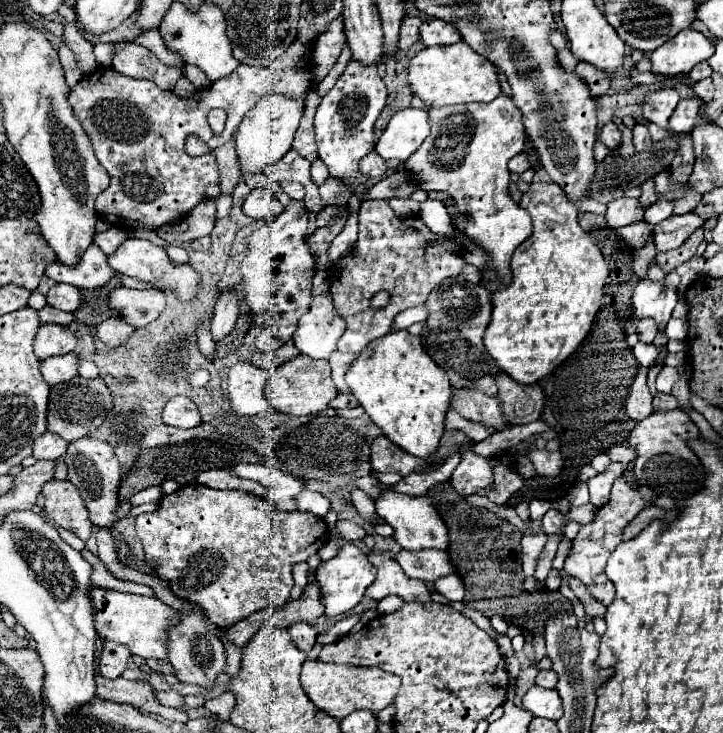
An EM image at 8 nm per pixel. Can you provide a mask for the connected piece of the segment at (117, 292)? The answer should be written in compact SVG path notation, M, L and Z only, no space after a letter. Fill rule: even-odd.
M119 286L119 288L111 290L109 306L117 312L117 316L123 322L127 322L135 328L141 328L159 318L159 314L165 308L165 292L131 290L131 288Z

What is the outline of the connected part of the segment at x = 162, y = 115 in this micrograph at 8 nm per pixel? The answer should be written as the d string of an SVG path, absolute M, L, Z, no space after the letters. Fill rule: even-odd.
M239 64L233 74L213 82L205 90L197 90L195 96L189 96L189 98L179 98L173 92L165 92L151 80L137 80L137 78L123 76L113 68L99 68L93 74L81 78L69 90L67 100L73 108L73 114L79 118L81 126L85 128L85 134L89 134L99 164L107 170L111 178L109 188L101 192L95 200L97 214L111 226L119 226L123 230L135 230L135 228L155 230L155 228L161 228L165 224L185 218L195 204L199 204L205 198L215 198L219 194L219 174L217 174L213 150L231 140L243 116L249 112L249 108L253 108L257 100L265 96L265 92L277 90L277 94L283 94L283 96L305 96L309 86L311 86L309 70L293 68L287 72L277 72L273 68L253 68L247 64ZM213 108L227 110L227 124L221 136L213 136L207 124L207 114ZM189 134L197 134L201 140L205 140L205 144L209 146L209 152L199 158L189 156L183 148L185 138Z

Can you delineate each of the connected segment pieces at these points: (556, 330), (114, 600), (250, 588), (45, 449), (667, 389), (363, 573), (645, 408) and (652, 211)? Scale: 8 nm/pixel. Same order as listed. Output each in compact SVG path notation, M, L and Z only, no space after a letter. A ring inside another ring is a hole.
M531 184L519 200L533 220L533 234L517 246L511 258L513 280L509 288L497 288L493 292L493 318L485 330L485 348L497 360L499 368L521 384L533 384L553 372L567 356L571 356L583 338L589 334L597 310L603 300L603 286L609 274L607 262L589 234L579 226L577 208L567 200L565 192L553 184Z
M93 588L91 600L97 610L95 628L101 638L125 644L131 650L131 654L135 654L135 656L167 660L169 628L173 628L173 624L177 624L177 620L181 620L181 614L177 614L173 608L163 604L159 598L123 594L123 592L115 592L115 590L103 590L103 588Z
M201 484L181 486L177 492L163 496L155 512L141 514L135 522L145 558L155 568L157 576L171 586L175 596L203 608L209 620L221 630L261 608L283 606L293 588L293 566L317 554L329 538L323 518L309 512L283 512L267 498L259 498L245 490L215 490Z
M47 432L39 440L35 440L33 456L37 460L55 460L55 458L61 458L65 454L65 446L67 446L67 442L61 440L61 436Z
M665 366L659 376L657 376L657 392L663 392L663 394L671 394L671 388L673 384L679 380L679 372L677 368L671 368L671 366Z
M339 540L339 544L341 544L341 548L339 548L337 556L333 556L331 560L323 562L317 568L317 580L323 590L323 606L325 606L327 616L339 616L339 614L349 612L353 606L357 606L361 602L367 586L375 580L375 574L377 574L377 570L369 562L367 554L363 550L359 550L353 542Z
M641 368L631 384L631 392L625 402L629 418L633 418L637 422L645 420L653 412L653 404L651 404L653 396L649 394L649 388L645 382L647 382L647 368Z
M660 198L645 210L644 220L652 226L673 214L673 202Z

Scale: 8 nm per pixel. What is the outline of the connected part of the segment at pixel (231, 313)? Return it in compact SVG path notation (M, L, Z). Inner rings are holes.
M227 290L219 296L215 304L215 314L211 318L211 336L215 344L219 344L223 338L229 336L229 332L233 332L237 316L239 316L239 302L233 296L233 290Z

